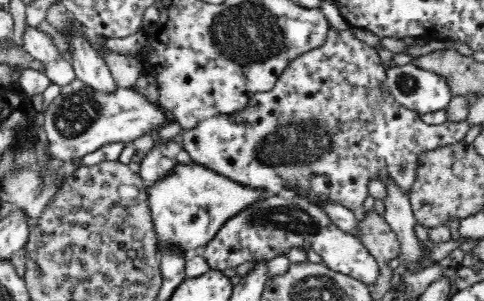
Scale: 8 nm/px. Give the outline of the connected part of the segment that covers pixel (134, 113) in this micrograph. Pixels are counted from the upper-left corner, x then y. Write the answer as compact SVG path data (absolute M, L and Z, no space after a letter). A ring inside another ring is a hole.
M78 77L61 87L61 93L43 114L49 152L64 162L79 159L113 143L132 144L134 140L148 134L155 137L159 128L173 121L160 102L148 100L136 88L116 86L113 91L106 92L88 85Z

